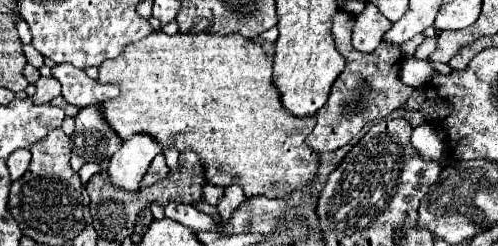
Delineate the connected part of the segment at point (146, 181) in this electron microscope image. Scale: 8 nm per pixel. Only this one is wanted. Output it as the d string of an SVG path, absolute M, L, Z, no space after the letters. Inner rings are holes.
M159 154L159 156L151 162L149 170L145 172L145 176L143 176L143 180L141 180L141 188L147 188L147 186L159 182L159 180L165 178L167 174L169 174L169 168L167 168L167 164L165 164L165 156Z

